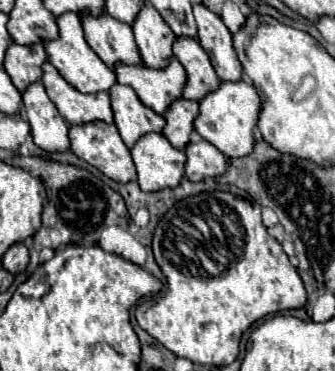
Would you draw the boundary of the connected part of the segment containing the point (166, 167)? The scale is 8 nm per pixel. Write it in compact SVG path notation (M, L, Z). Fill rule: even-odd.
M147 133L141 137L131 149L131 157L137 167L141 191L175 189L185 177L185 153L173 149L161 133Z

